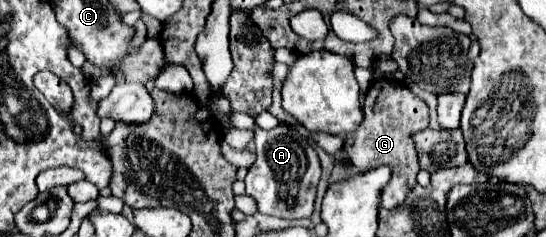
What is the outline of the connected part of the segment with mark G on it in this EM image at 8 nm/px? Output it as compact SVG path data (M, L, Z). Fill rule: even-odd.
M388 77L372 83L364 99L364 121L354 133L346 135L344 149L350 161L360 171L366 171L378 165L392 165L392 181L388 189L384 189L382 193L384 209L400 207L406 195L414 189L420 167L418 167L418 151L414 147L412 135L426 127L428 127L428 105L420 97L416 97L404 83Z

